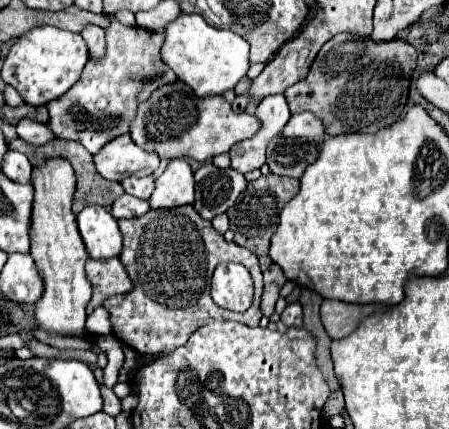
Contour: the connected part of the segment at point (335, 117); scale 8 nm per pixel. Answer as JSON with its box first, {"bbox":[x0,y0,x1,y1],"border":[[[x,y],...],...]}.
{"bbox":[285,34,417,136],"border":[[[337,34],[317,54],[309,76],[293,84],[285,98],[293,114],[309,110],[321,118],[329,136],[349,132],[373,134],[401,118],[415,68],[417,50],[403,40],[377,44],[371,36]]]}

